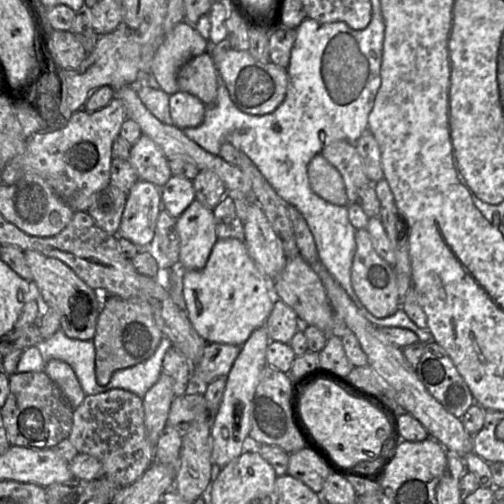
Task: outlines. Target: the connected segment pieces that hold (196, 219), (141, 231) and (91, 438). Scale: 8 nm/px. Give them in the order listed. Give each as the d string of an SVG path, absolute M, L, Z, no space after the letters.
M195 199L176 218L176 229L180 238L178 267L202 269L218 239L212 209Z
M138 179L128 192L118 237L126 238L140 248L148 247L155 235L161 207L160 188Z
M122 389L86 396L80 406L73 411L73 426L68 440L79 454L97 458L103 466L104 477L120 487L135 482L155 461L155 446L150 442L144 424L143 398Z

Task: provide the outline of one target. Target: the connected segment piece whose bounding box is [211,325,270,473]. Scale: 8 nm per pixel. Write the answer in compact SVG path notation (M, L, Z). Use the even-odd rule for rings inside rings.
M266 325L252 332L247 341L241 346L232 369L226 376L226 387L221 405L212 418L212 463L216 470L220 470L239 457L250 443L251 407L253 397L261 379L264 368L268 365L266 350L270 342Z

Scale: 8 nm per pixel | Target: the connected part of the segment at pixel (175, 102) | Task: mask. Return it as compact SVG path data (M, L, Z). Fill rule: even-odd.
M178 91L169 97L173 125L180 129L199 126L204 119L205 108L199 98L185 91Z

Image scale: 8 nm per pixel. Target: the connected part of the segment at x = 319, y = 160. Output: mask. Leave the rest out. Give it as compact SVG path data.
M321 153L308 163L307 175L312 191L319 197L334 205L349 204L341 174Z

